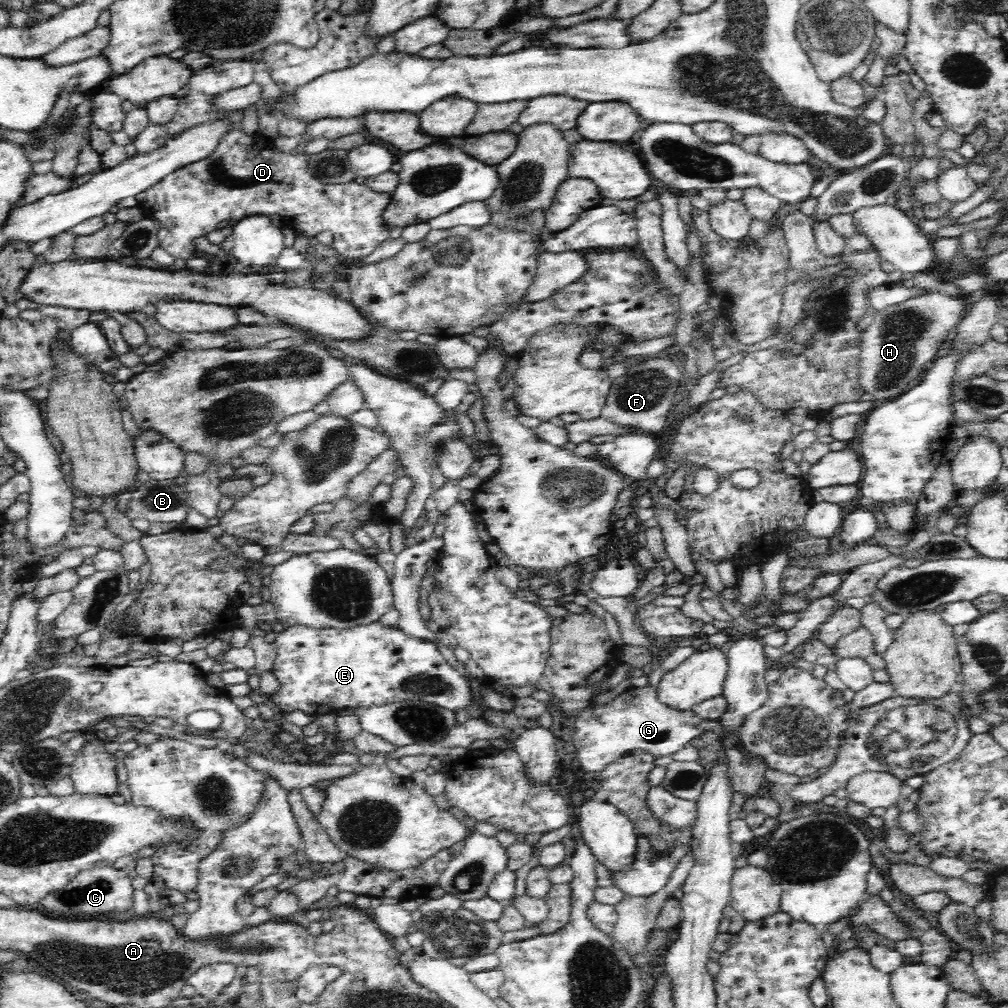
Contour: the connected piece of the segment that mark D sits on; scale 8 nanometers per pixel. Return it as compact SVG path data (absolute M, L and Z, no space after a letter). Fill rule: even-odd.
M190 90L183 97L178 98L178 106L176 114L172 117L172 121L164 126L153 126L148 124L146 130L142 130L136 138L137 152L144 154L149 150L159 147L166 139L172 138L180 131L188 130L188 127L196 126L196 123L206 122L210 119L226 118L234 121L234 130L220 142L220 146L216 148L216 152L196 164L190 164L182 170L176 170L174 174L166 176L162 182L158 182L156 186L152 186L146 190L146 197L143 207L147 211L147 216L154 219L158 223L157 246L162 246L170 256L185 260L190 263L195 258L207 260L208 264L216 262L215 256L208 252L201 252L196 248L196 240L198 238L206 238L210 232L218 230L218 224L227 220L238 221L248 215L272 216L278 214L289 224L289 226L297 232L302 232L308 236L316 236L320 232L330 232L332 234L332 248L338 254L350 258L360 258L369 255L376 250L384 240L389 238L390 230L383 228L383 220L381 220L381 212L389 203L390 194L380 194L373 190L368 190L367 186L355 181L346 182L346 184L324 184L320 180L314 178L307 168L305 161L308 154L291 154L278 152L271 141L263 138L257 133L247 134L242 129L242 120L244 110L238 112L228 112L228 114L218 114L211 106L212 96L198 93Z

